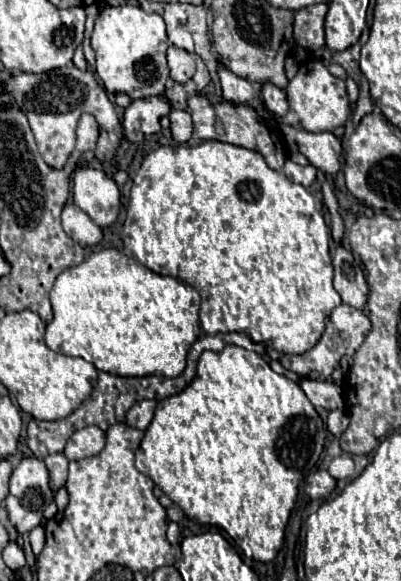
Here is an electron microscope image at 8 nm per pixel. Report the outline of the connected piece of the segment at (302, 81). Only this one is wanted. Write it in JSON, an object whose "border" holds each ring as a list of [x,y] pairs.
{"border":[[[317,58],[307,60],[299,66],[299,72],[287,86],[287,100],[289,100],[291,110],[299,114],[299,120],[307,132],[335,130],[337,126],[343,126],[351,114],[347,92],[345,92],[345,82],[329,74],[327,66]]]}

